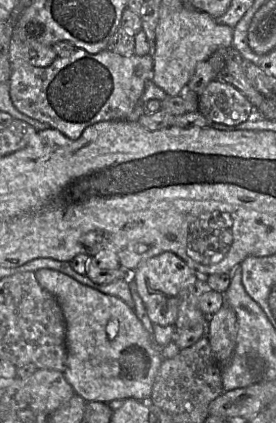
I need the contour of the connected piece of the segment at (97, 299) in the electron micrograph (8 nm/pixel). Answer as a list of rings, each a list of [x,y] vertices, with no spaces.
[[[43,268],[34,273],[40,286],[51,293],[61,306],[66,324],[66,367],[63,374],[75,394],[86,402],[97,401],[112,406],[127,398],[148,401],[163,357],[161,348],[143,327],[134,310],[118,297],[83,285],[59,271]]]

